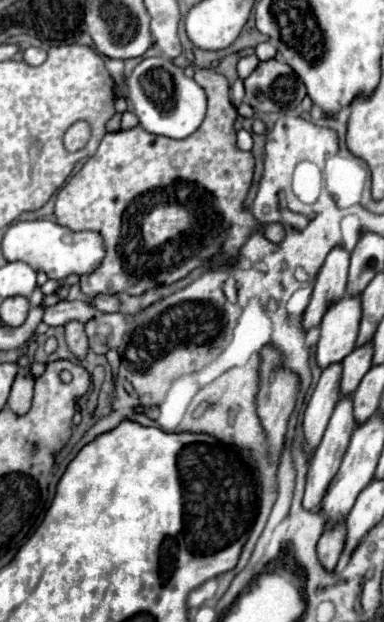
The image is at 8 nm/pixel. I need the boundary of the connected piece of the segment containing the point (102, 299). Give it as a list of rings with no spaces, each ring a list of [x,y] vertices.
[[[98,295],[92,303],[102,313],[116,313],[116,311],[120,311],[120,299],[114,297],[114,295]]]

